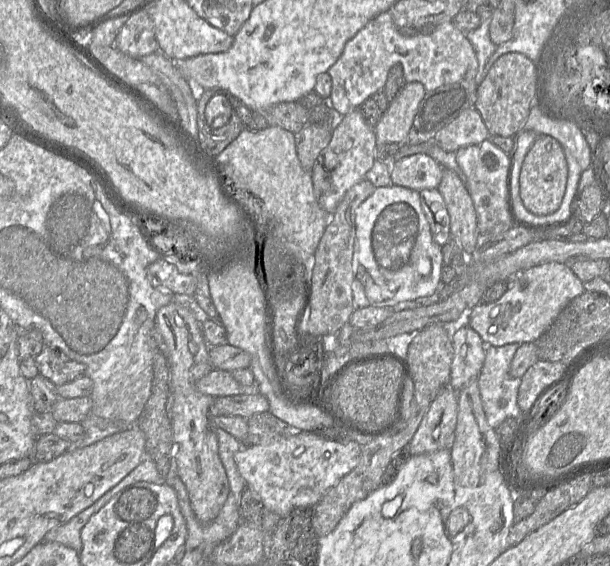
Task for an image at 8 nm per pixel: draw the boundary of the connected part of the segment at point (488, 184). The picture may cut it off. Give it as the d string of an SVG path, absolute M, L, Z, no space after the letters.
M490 138L479 144L458 149L456 160L466 176L466 189L476 212L477 225L481 235L500 235L514 225L523 223L513 217L509 189L511 155L496 147Z

